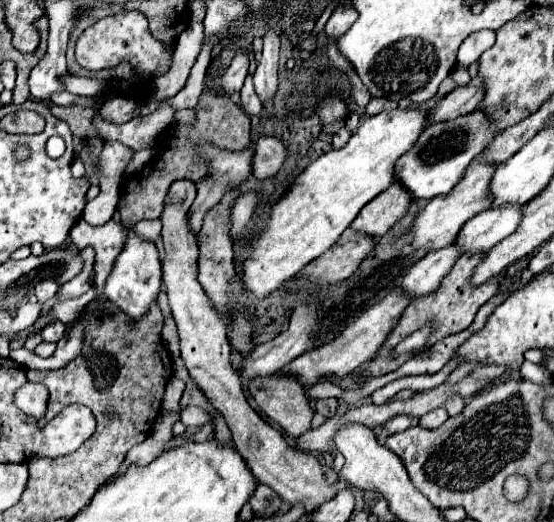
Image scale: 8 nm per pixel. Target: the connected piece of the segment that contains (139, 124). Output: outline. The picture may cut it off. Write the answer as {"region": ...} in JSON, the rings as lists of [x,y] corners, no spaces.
{"region":[[[163,103],[157,107],[155,113],[147,117],[139,115],[125,125],[113,125],[107,121],[103,123],[99,117],[93,117],[93,125],[105,141],[117,139],[123,141],[133,151],[141,151],[141,149],[151,149],[155,145],[157,135],[161,135],[161,131],[173,121],[173,113],[175,111],[167,103]]]}

